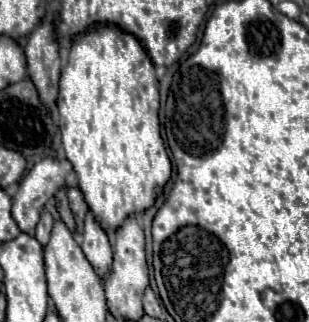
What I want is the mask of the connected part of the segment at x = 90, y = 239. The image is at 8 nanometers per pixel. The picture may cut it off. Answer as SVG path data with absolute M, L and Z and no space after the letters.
M88 212L86 214L86 226L84 226L84 234L80 240L80 248L84 252L84 256L88 258L88 262L92 264L94 272L100 278L106 278L106 272L110 272L110 238L108 234L94 222L94 216Z

